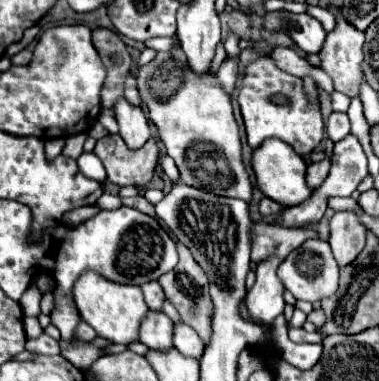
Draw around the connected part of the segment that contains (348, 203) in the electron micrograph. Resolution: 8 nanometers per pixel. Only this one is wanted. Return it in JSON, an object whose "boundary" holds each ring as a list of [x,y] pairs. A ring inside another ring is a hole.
{"boundary":[[[328,198],[328,208],[332,210],[356,210],[360,212],[360,206],[354,198]]]}

